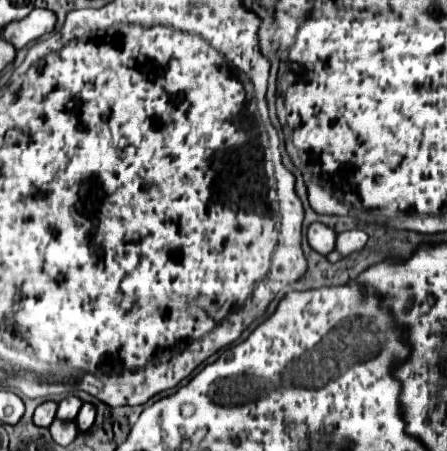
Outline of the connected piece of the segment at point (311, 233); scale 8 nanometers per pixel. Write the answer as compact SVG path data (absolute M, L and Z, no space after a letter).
M314 222L310 224L308 228L308 244L322 256L330 254L334 250L334 244L336 244L336 232L322 224L322 222Z

